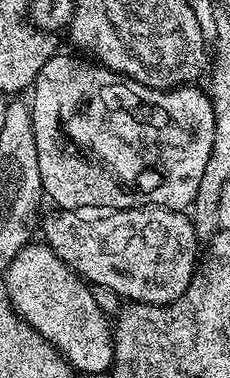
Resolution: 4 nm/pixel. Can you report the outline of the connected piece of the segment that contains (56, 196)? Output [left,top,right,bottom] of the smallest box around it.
[32,69,214,211]

